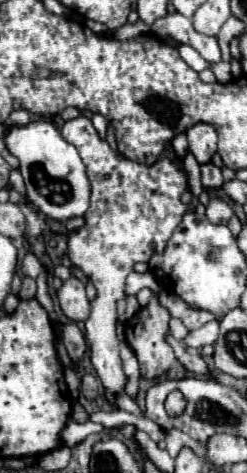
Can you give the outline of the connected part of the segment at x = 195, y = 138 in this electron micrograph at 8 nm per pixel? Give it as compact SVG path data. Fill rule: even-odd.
M195 124L187 130L189 152L195 156L199 164L211 162L213 154L217 152L217 132L209 124Z

